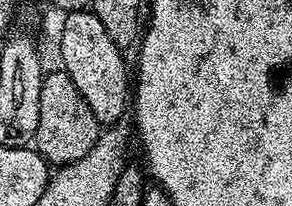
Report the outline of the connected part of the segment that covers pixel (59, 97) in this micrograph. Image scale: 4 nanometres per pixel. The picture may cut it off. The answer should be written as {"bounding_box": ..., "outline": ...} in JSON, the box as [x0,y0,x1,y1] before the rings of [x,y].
{"bounding_box":[34,68,102,167],"outline":[[[56,68],[43,75],[40,79],[40,95],[38,96],[38,128],[34,139],[34,149],[37,154],[44,157],[45,162],[53,167],[69,166],[100,139],[102,123],[90,112],[90,104],[82,100],[82,92],[70,80],[70,76],[62,68]]]}

